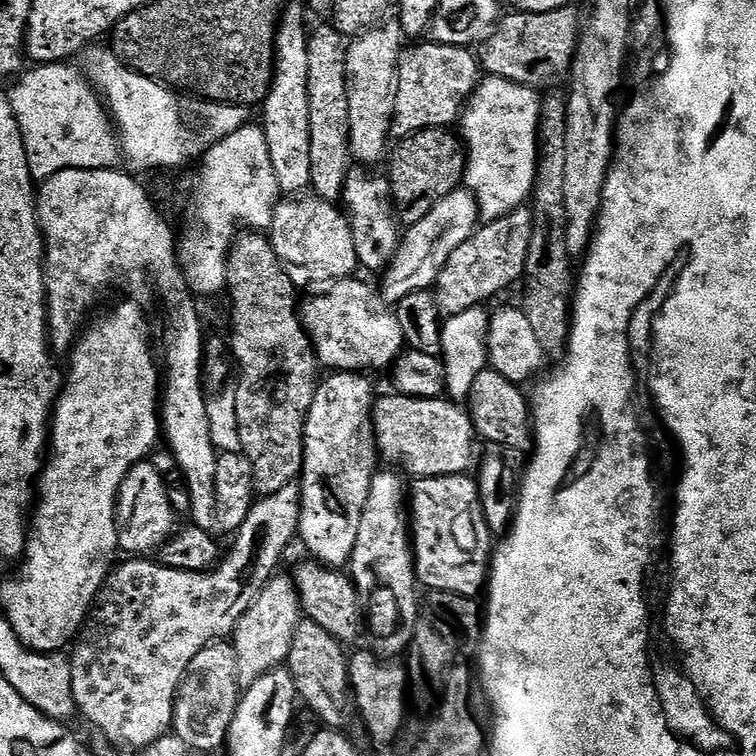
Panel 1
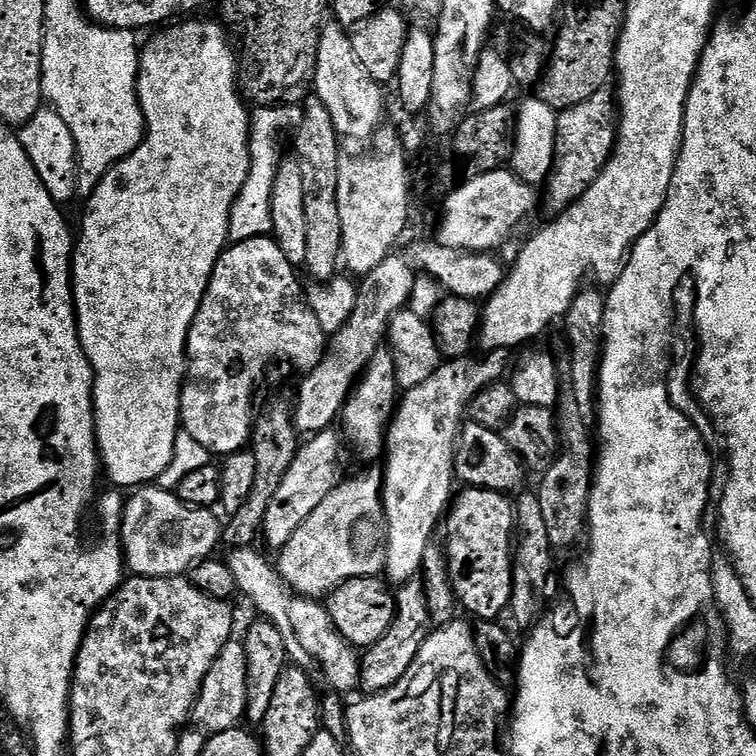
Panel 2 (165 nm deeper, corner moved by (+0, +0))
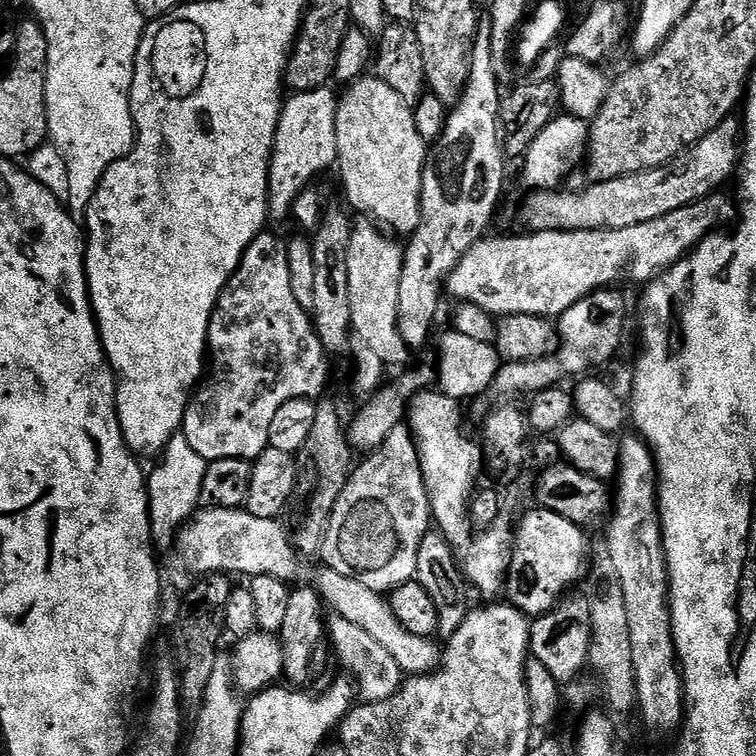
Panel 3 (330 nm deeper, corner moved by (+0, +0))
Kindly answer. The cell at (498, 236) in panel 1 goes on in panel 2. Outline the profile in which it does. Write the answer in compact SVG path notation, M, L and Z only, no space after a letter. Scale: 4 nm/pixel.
M605 90L586 98L573 108L563 109L556 118L556 155L551 175L546 181L548 206L559 214L576 203L599 178L616 149L618 104L613 93Z

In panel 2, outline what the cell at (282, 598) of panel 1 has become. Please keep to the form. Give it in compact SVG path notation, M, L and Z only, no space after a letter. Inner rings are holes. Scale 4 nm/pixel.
M379 471L356 476L353 480L345 479L294 532L290 542L280 552L284 556L282 573L297 593L322 598L326 592L333 593L347 580L363 576L379 577L385 571L388 558L388 520L384 513L383 487L384 477ZM348 527L356 528L360 536L348 536L344 540L343 534L336 532L336 528ZM371 532L376 535L376 545L373 548L364 537Z

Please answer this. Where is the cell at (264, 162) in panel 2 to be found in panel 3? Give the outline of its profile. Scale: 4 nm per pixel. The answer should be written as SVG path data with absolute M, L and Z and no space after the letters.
M325 86L293 93L281 107L268 164L268 215L271 221L286 220L291 215L292 204L311 185L314 176L336 164L338 98L330 89Z

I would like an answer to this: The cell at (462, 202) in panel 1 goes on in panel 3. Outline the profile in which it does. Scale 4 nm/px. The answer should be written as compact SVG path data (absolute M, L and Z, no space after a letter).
M731 116L691 148L685 149L660 167L619 176L602 183L594 182L587 185L584 192L570 192L566 189L533 191L522 208L522 220L527 225L526 228L534 232L560 229L618 230L653 221L654 218L694 204L717 191L717 187L737 169L741 136L741 123Z

